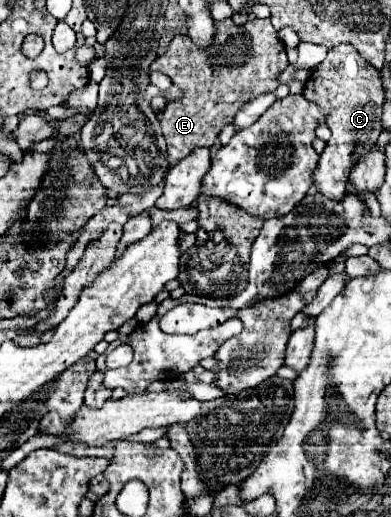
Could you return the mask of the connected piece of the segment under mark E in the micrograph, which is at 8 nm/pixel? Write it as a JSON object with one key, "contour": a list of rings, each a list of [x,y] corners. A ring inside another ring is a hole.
{"contour":[[[232,18],[216,22],[212,46],[194,46],[190,36],[176,36],[166,54],[162,54],[150,70],[160,70],[172,78],[182,90],[182,98],[174,100],[160,114],[162,136],[168,144],[168,166],[178,164],[196,146],[212,146],[224,124],[234,120],[236,110],[264,92],[278,88],[278,76],[288,68],[286,48],[278,38],[278,30],[264,20],[248,20],[244,26],[234,24]],[[216,80],[216,88],[212,84]]]}

